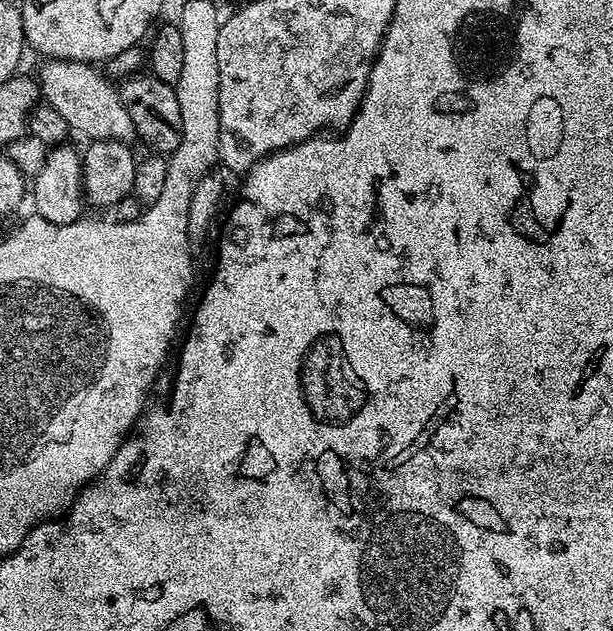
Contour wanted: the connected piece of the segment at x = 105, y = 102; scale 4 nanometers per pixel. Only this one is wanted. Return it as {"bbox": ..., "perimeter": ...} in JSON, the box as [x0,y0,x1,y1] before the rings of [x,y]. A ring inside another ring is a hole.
{"bbox":[36,59,135,144],"perimeter":[[[46,59],[43,64],[36,72],[41,98],[45,106],[56,109],[68,121],[75,136],[83,135],[86,141],[114,139],[127,144],[135,138],[132,117],[128,117],[128,109],[118,96],[118,87],[97,66],[57,59]]]}

